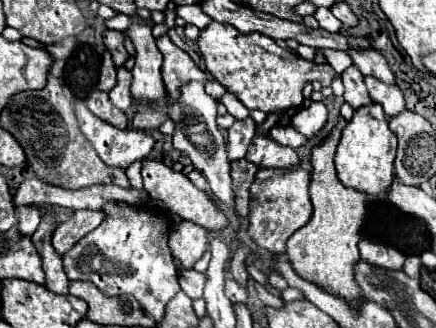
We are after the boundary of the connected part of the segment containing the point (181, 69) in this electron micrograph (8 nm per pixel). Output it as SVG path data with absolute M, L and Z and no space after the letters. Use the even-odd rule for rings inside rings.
M167 35L157 37L157 47L163 53L163 83L171 97L179 97L179 87L187 81L207 81L205 73L193 63L193 59L171 43Z

